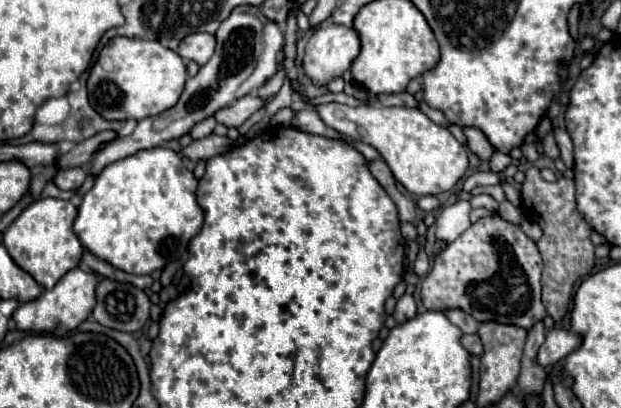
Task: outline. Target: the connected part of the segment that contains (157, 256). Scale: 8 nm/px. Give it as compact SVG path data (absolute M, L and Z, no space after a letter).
M161 146L141 150L129 158L109 164L95 178L93 188L83 196L73 230L79 236L81 244L97 258L107 260L115 268L121 268L129 274L151 274L153 270L163 268L171 260L185 258L191 238L201 230L203 210L197 204L195 190L197 180L193 172L183 166L177 152Z

